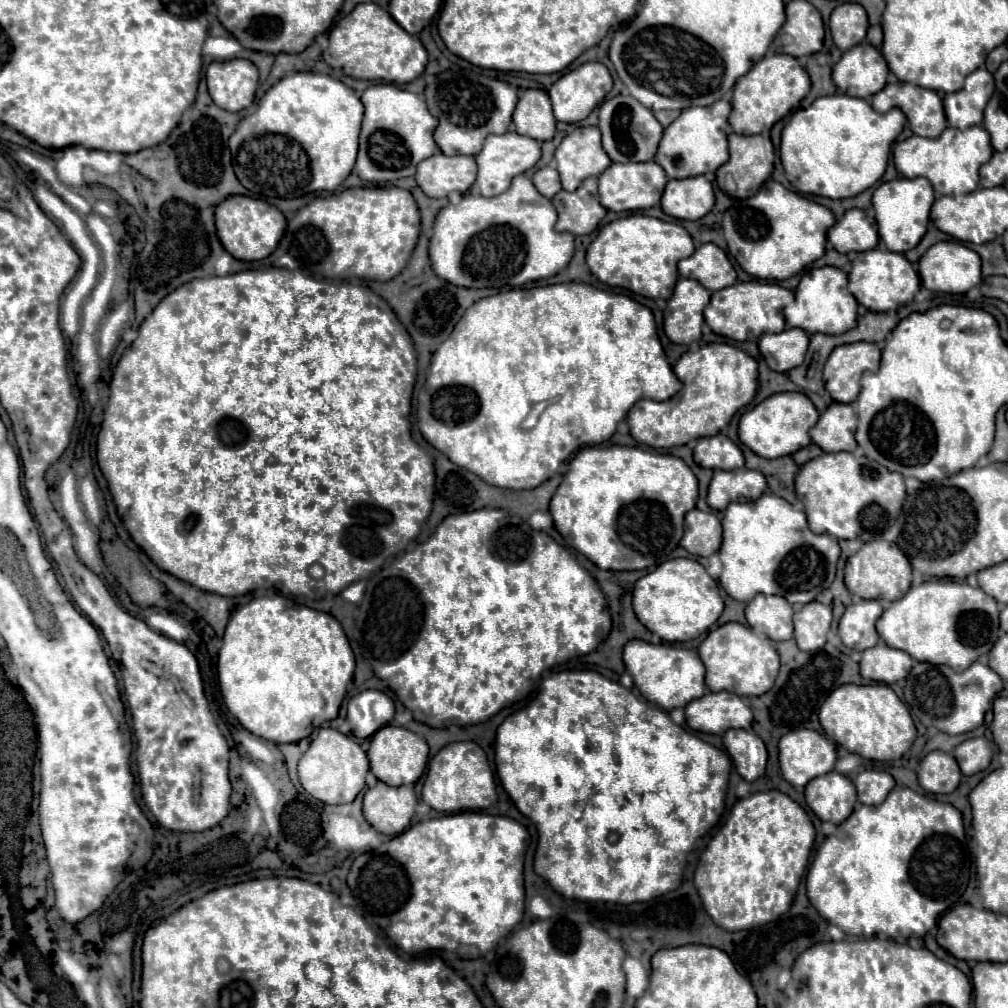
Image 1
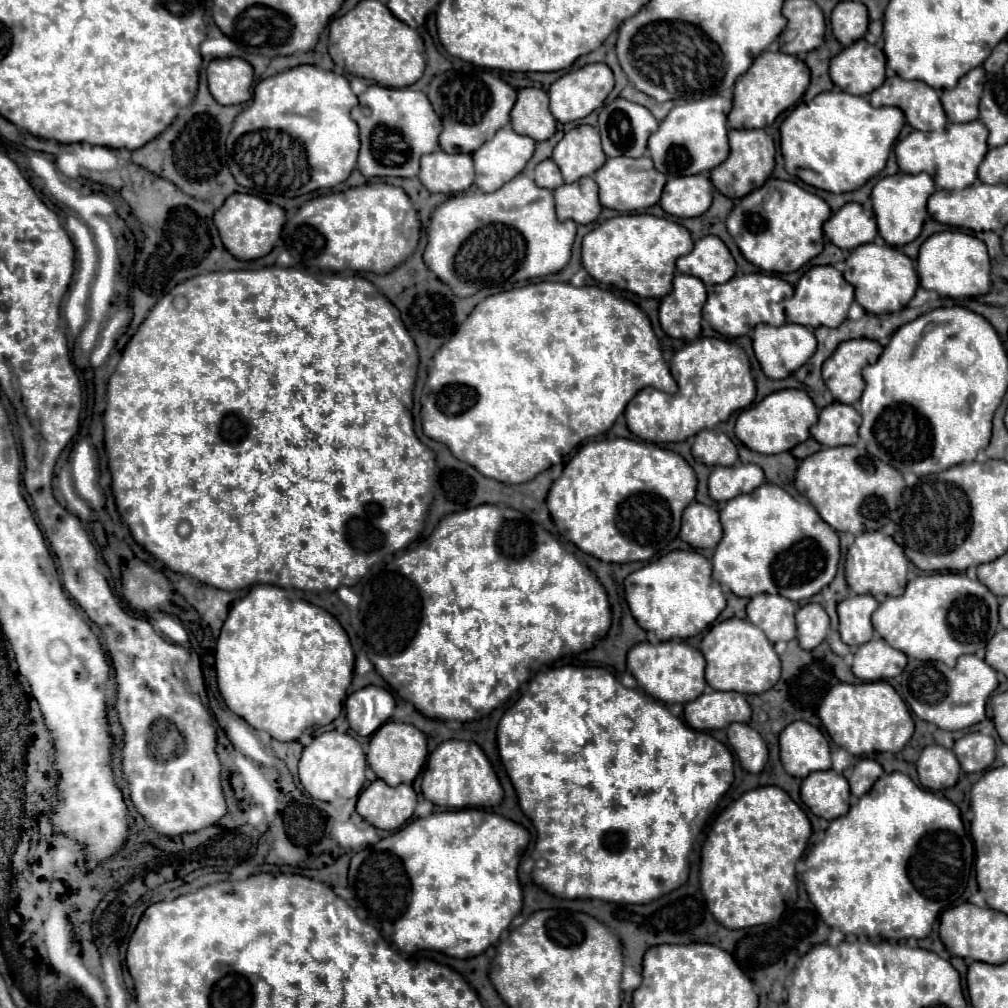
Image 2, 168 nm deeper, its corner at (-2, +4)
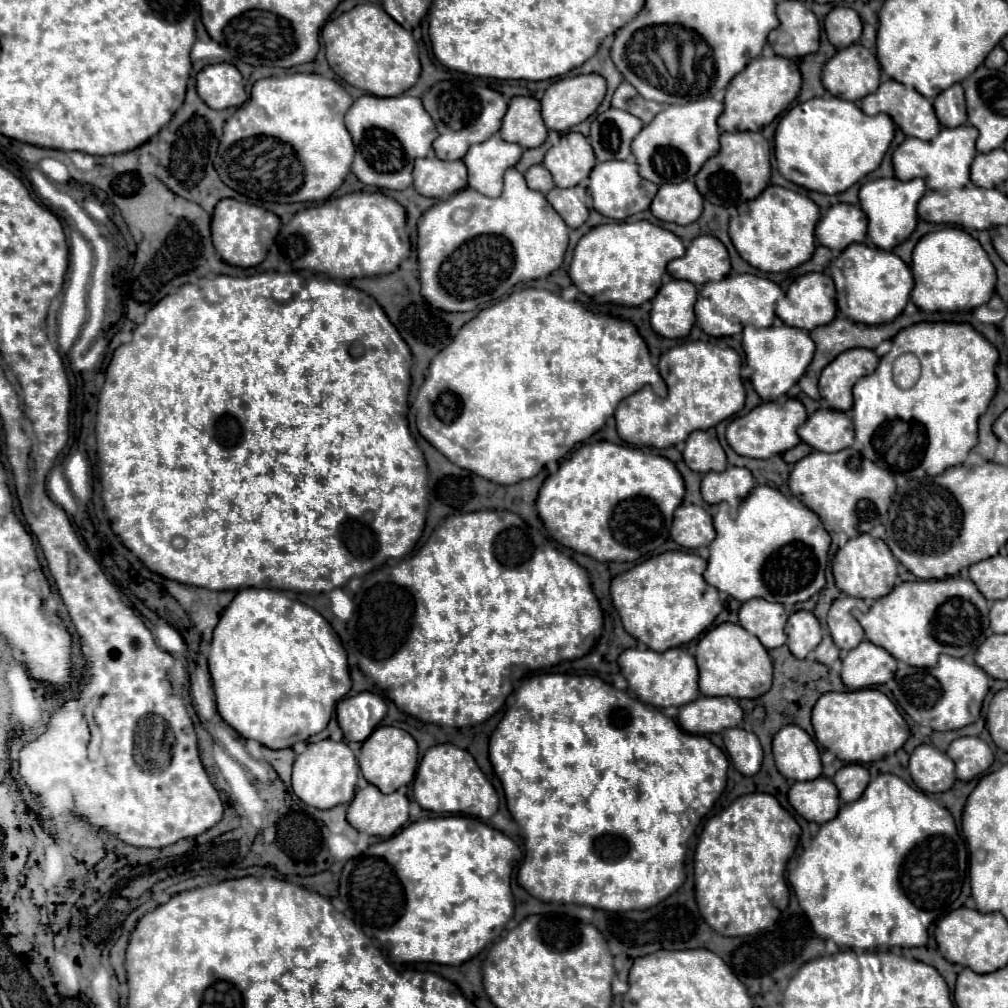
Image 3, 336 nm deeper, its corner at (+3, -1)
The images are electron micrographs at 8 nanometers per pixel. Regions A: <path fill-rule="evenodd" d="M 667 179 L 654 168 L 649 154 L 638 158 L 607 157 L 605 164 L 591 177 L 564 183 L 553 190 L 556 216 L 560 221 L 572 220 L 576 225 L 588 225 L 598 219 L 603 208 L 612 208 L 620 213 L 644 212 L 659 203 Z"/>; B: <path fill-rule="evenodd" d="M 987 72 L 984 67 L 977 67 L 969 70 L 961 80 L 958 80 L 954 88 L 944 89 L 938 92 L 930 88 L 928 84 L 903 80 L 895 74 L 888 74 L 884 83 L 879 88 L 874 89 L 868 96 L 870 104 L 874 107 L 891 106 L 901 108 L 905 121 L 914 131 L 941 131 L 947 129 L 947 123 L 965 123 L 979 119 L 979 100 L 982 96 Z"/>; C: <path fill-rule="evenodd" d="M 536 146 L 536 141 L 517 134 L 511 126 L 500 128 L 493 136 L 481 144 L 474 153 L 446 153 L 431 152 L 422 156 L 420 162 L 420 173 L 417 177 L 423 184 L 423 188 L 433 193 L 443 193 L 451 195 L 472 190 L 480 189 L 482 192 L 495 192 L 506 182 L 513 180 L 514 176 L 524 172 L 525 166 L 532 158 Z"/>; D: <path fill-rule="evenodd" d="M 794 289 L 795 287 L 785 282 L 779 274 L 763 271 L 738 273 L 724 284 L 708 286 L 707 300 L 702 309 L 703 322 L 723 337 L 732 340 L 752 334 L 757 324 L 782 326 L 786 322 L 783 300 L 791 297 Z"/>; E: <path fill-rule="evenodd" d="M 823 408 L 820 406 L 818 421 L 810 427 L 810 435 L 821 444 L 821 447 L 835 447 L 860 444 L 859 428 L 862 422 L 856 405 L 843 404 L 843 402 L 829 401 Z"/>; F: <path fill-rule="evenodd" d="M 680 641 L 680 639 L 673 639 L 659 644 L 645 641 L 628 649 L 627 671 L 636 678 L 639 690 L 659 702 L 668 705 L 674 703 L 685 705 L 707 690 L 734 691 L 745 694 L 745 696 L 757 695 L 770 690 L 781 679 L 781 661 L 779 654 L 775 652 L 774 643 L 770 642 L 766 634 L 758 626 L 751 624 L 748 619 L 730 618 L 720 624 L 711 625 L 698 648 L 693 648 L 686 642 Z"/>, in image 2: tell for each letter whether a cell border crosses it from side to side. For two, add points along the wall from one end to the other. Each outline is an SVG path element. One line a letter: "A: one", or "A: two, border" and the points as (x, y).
A: two, border (592, 176), (598, 189), (598, 202), (603, 207)
B: two, border (940, 92), (940, 103), (947, 122)
C: two, border (471, 155), (474, 168), (474, 187)
D: one
E: one
F: two, border (698, 648), (705, 660), (704, 679), (708, 689)

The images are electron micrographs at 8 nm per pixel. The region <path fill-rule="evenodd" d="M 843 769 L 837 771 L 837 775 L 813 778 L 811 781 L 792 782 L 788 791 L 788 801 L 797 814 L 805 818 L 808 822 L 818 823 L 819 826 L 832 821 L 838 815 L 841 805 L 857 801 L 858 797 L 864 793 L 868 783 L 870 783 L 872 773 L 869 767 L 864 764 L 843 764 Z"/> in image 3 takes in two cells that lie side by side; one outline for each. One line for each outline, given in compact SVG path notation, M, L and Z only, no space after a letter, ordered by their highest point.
M843 764L837 775L831 775L839 791L841 805L857 801L870 783L872 773L864 764Z
M827 774L811 781L792 782L788 801L797 814L819 826L832 821L841 808L837 786Z

